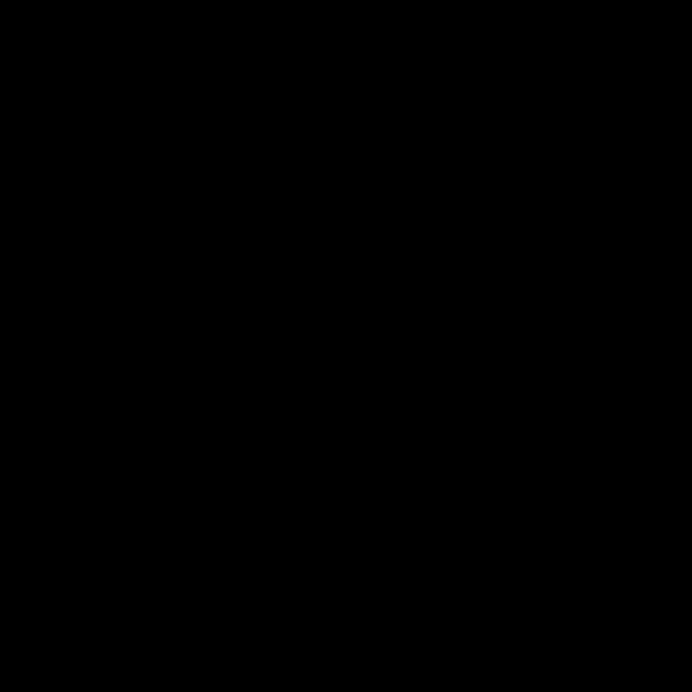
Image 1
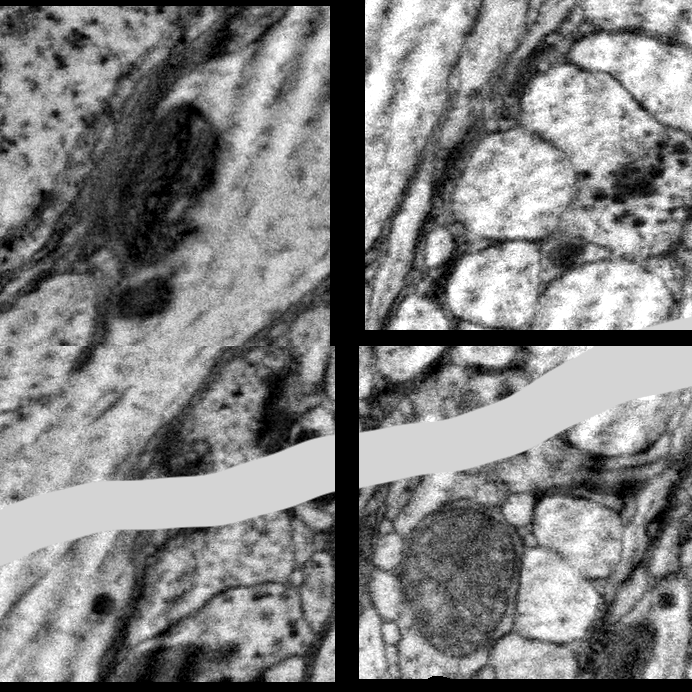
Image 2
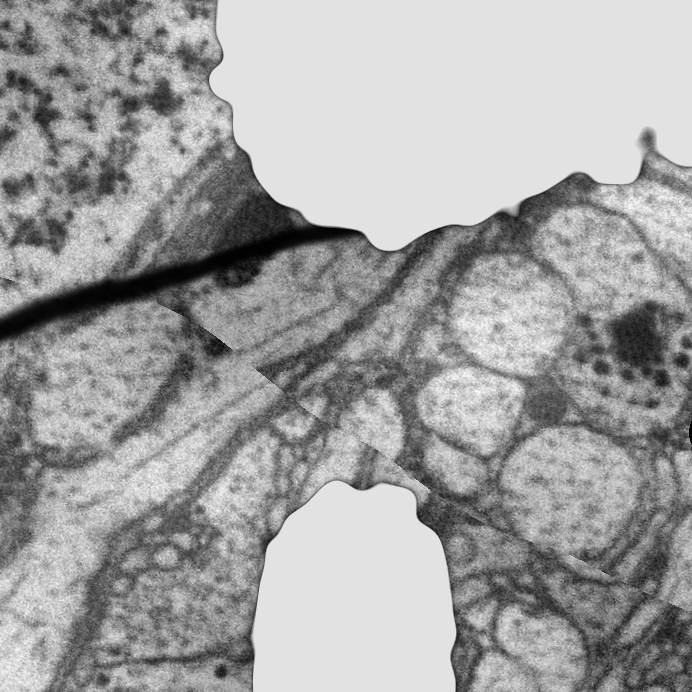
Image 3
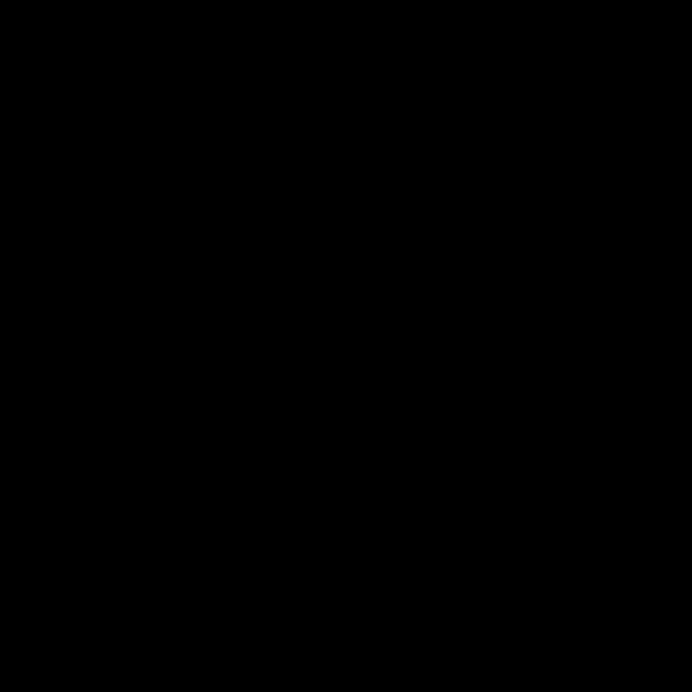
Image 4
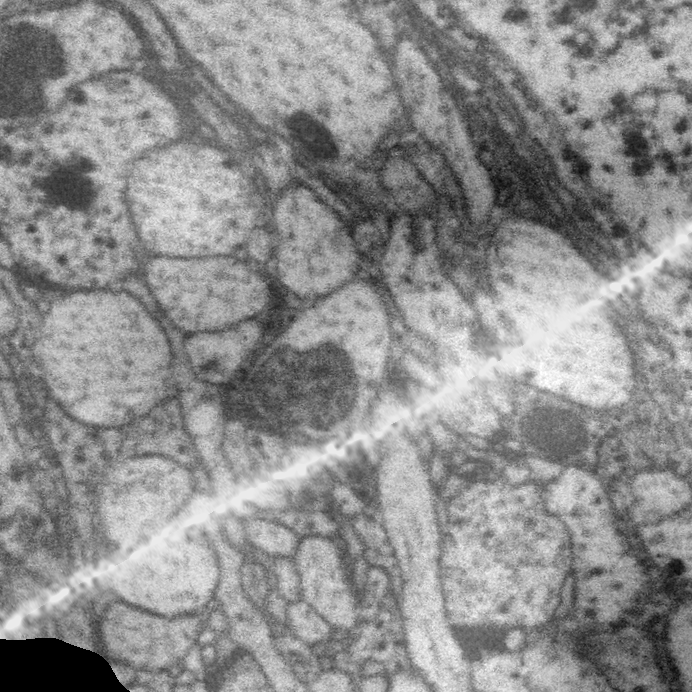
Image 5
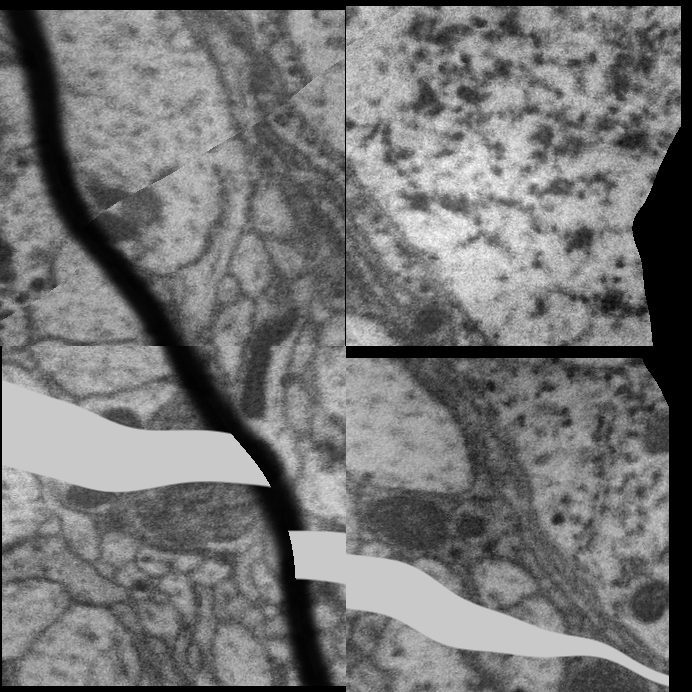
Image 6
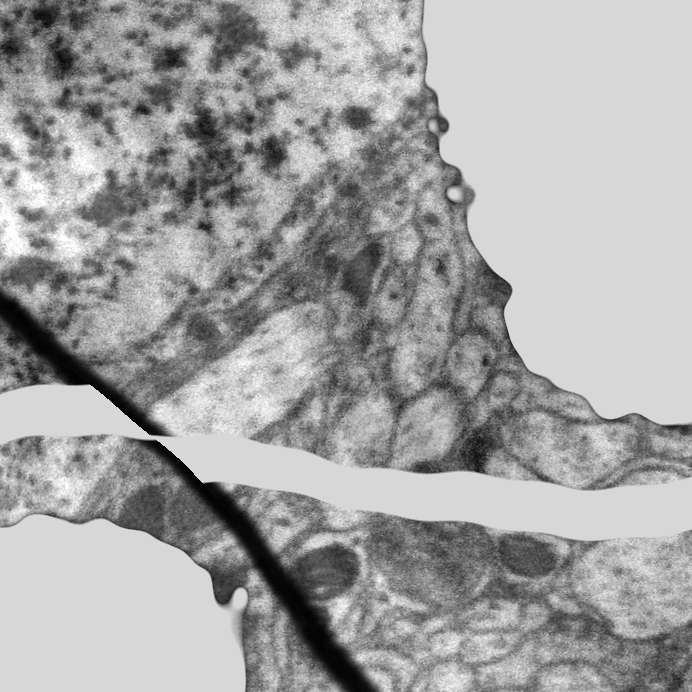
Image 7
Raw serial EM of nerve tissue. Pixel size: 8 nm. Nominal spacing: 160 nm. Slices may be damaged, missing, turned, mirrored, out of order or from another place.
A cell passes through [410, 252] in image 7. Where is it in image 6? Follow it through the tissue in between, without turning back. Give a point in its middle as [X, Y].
[249, 262]

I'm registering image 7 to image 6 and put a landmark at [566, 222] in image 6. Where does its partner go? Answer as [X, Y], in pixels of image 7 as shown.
[82, 206]

